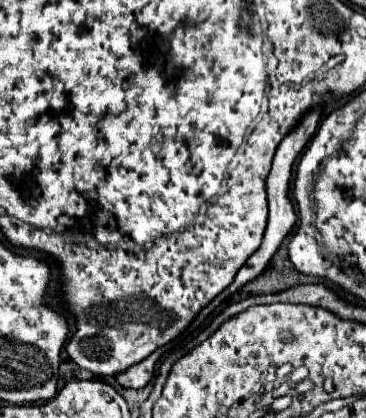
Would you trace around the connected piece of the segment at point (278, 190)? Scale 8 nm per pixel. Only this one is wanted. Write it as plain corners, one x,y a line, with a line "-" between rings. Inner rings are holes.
313,109
309,111
303,121
297,125
297,129
293,133
289,133
283,143
279,145
277,153
275,153
275,159
273,159
273,167
271,167
271,173
269,173
269,179
267,179
267,199
269,199
269,223
267,223
267,229
265,229
265,235
263,235
263,243
259,247
259,251
255,251
249,259
257,259
257,277
267,269
271,257
277,253
279,245
283,243
283,239
291,233
291,229
295,227
297,223
297,215
293,211
293,203
289,199
289,181
291,181
291,169
293,169
293,163
297,159
297,155
301,153
301,149
305,147
305,143
311,139
311,135
315,133
317,129
317,121
319,121
319,115
321,115
321,109

